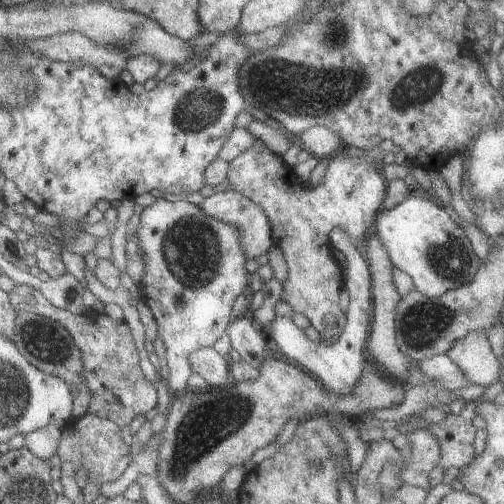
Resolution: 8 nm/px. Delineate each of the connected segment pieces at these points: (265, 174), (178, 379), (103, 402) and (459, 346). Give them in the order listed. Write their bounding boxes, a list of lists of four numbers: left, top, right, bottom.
[[227,139,393,342],[134,198,248,395],[9,283,157,427],[445,329,501,387]]

